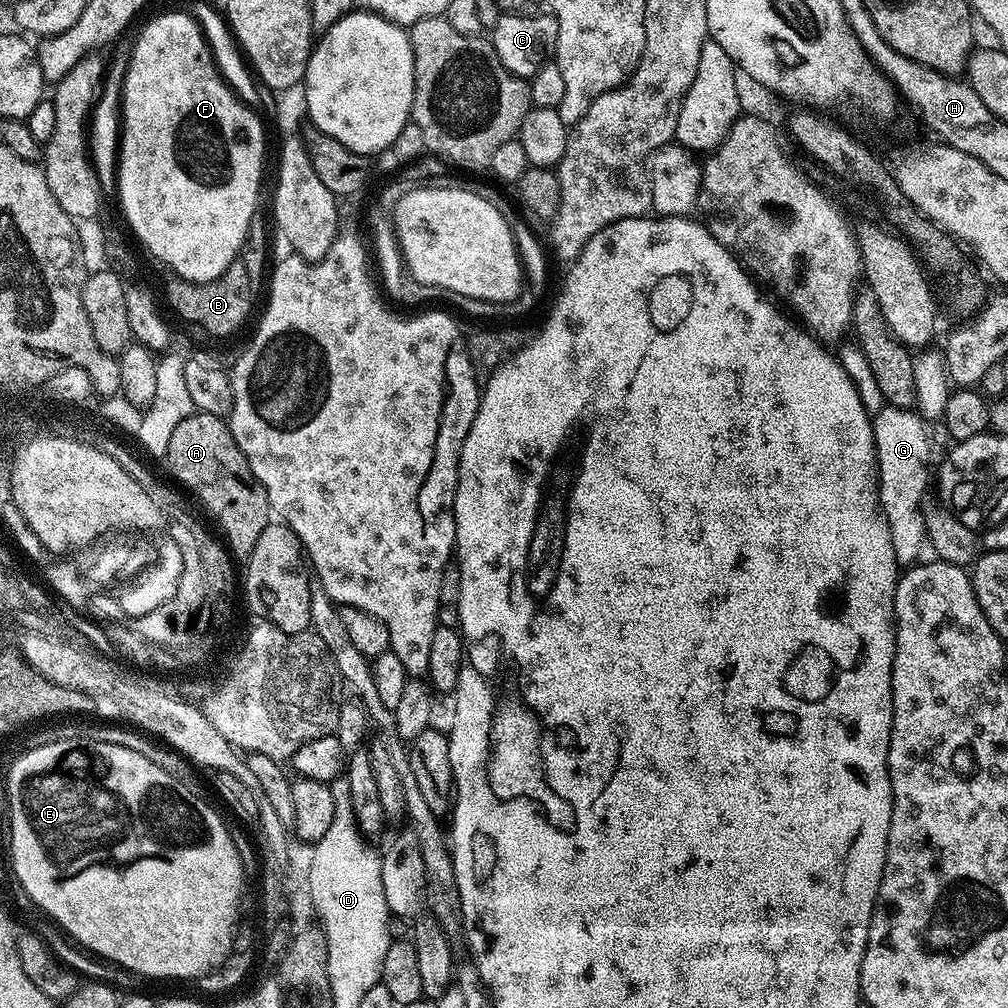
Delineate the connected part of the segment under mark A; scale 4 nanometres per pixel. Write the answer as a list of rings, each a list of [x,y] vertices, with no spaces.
[[[193,411],[192,415],[187,416],[174,429],[174,434],[170,434],[168,443],[168,455],[166,457],[168,468],[172,471],[172,476],[180,484],[185,484],[194,495],[200,499],[200,504],[220,523],[220,528],[224,531],[222,535],[223,543],[227,550],[237,561],[246,562],[254,550],[254,542],[258,542],[262,530],[270,522],[270,509],[266,490],[258,478],[250,470],[238,442],[234,442],[232,431],[229,430],[227,423],[221,417],[214,414]]]

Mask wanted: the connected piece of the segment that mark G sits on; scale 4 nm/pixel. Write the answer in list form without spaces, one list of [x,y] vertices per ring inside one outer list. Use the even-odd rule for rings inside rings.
[[[886,406],[872,416],[880,508],[890,526],[890,542],[894,542],[894,558],[900,566],[915,565],[921,559],[920,551],[926,548],[922,505],[928,488],[928,455],[932,452],[927,427],[919,411],[909,408]]]

